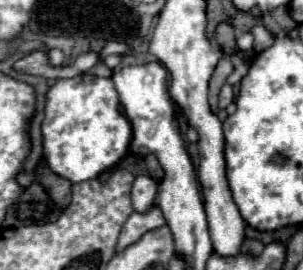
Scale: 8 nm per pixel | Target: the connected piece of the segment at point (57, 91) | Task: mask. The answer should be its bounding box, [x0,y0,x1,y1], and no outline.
[42,74,132,184]

